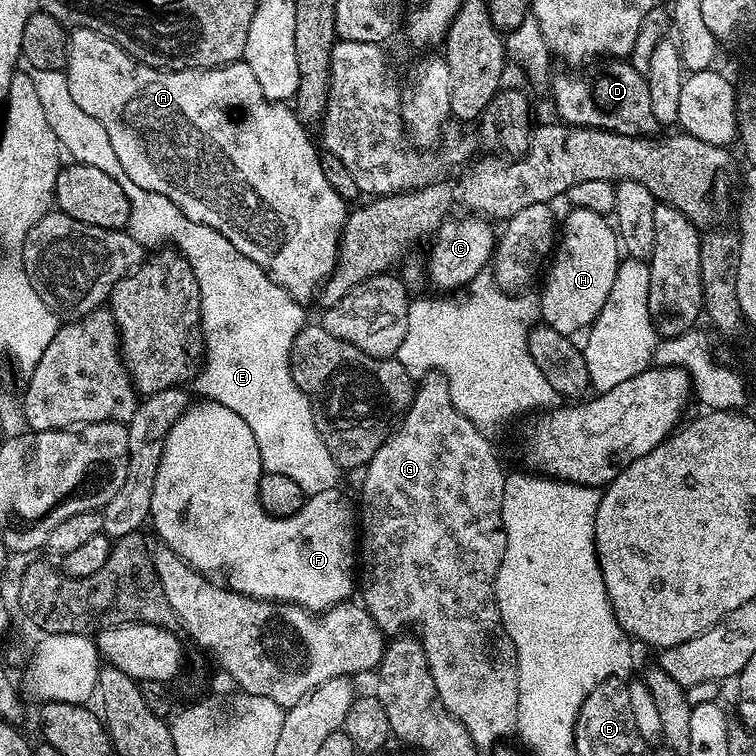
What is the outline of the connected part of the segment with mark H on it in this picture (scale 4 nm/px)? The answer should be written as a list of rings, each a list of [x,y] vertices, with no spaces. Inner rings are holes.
[[[572,208],[561,221],[558,239],[544,279],[544,290],[538,294],[541,321],[564,335],[575,335],[576,331],[587,329],[601,312],[614,283],[620,263],[620,243],[615,227],[605,216],[595,214],[592,210]]]

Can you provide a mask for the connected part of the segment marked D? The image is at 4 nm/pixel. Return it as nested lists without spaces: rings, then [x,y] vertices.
[[[600,58],[579,70],[564,70],[551,77],[552,100],[561,121],[579,128],[601,128],[627,136],[651,137],[658,125],[650,107],[650,90],[643,71],[624,58]]]

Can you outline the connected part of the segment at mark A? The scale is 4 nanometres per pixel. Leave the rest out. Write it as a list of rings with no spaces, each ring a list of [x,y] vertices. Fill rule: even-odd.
[[[74,28],[68,32],[66,75],[74,103],[82,110],[86,110],[90,118],[102,122],[106,135],[110,137],[110,146],[114,146],[118,163],[121,164],[122,170],[126,170],[126,175],[129,176],[130,182],[134,182],[134,186],[142,186],[142,190],[150,190],[154,194],[162,194],[170,198],[170,202],[174,202],[174,206],[178,206],[178,210],[182,210],[186,218],[218,230],[218,234],[222,234],[222,238],[226,238],[230,246],[246,254],[250,262],[258,262],[258,266],[264,268],[265,274],[289,292],[299,304],[307,305],[308,299],[311,296],[313,299],[319,293],[324,281],[336,269],[336,256],[340,252],[340,235],[350,208],[346,200],[340,197],[338,191],[327,182],[326,175],[322,172],[321,153],[314,140],[312,145],[312,140],[308,137],[309,129],[298,119],[295,111],[287,103],[276,103],[266,98],[250,66],[237,62],[224,64],[220,68],[187,68],[177,72],[164,72],[160,68],[151,68],[138,62],[129,52],[119,48],[113,40],[106,39],[94,30]]]

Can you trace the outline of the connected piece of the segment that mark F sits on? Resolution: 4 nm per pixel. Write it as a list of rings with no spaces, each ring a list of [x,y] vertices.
[[[207,398],[199,401],[201,404],[193,403],[174,422],[172,429],[166,434],[166,442],[162,450],[162,462],[158,466],[158,478],[154,478],[154,494],[150,498],[151,527],[156,527],[156,532],[161,536],[163,547],[174,550],[181,560],[185,560],[190,567],[197,572],[205,574],[216,574],[221,572],[228,576],[227,587],[234,592],[241,592],[244,596],[255,596],[257,600],[274,600],[286,604],[296,604],[300,608],[307,608],[313,614],[319,614],[335,604],[343,604],[349,599],[348,596],[354,592],[354,569],[358,564],[358,516],[354,511],[354,504],[347,500],[340,493],[339,487],[330,490],[322,490],[318,497],[318,502],[313,506],[305,506],[298,510],[298,514],[293,516],[268,516],[266,510],[262,510],[262,502],[258,502],[258,482],[262,475],[260,466],[260,455],[258,454],[258,442],[254,442],[254,434],[250,431],[250,426],[234,414],[226,406],[216,404]]]

